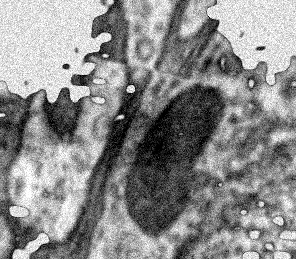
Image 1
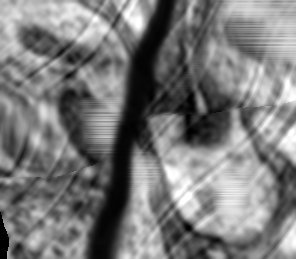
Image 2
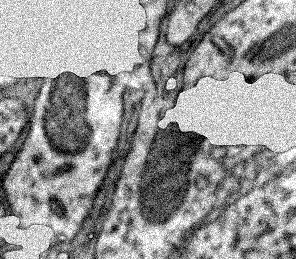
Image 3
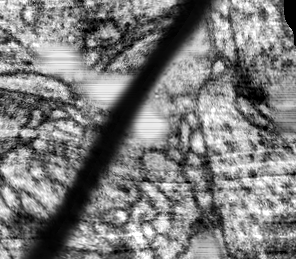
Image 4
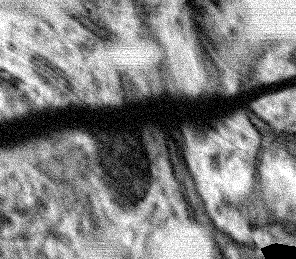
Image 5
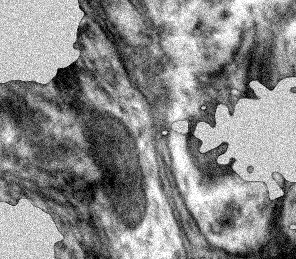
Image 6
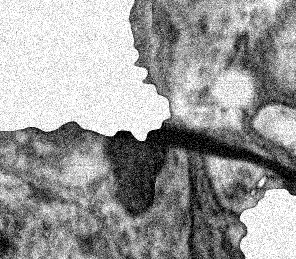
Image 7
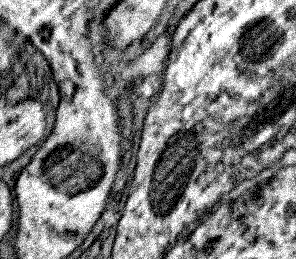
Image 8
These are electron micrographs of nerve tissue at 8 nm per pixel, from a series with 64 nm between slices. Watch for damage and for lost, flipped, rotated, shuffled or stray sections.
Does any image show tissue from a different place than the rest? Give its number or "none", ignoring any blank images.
4

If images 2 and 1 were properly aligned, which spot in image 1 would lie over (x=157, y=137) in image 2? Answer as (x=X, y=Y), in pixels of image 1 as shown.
(x=99, y=140)

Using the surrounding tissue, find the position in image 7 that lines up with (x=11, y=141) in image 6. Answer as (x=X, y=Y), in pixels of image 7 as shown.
(x=23, y=143)

